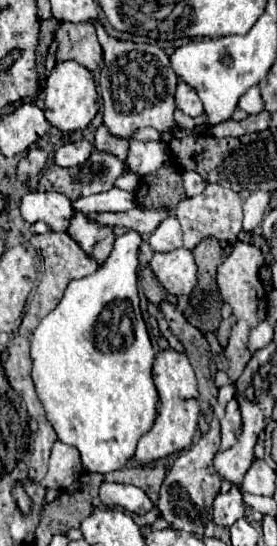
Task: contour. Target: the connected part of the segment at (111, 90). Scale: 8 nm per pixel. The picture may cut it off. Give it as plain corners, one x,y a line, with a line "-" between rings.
100,20
92,22
96,28
98,40
104,48
104,68
98,80
100,94
104,98
104,124
116,138
132,138
132,134
140,128
152,126
158,132
172,130
174,122
174,92
178,84
178,76
170,66
168,54
152,44
136,44
136,42
120,42
110,38
100,26

